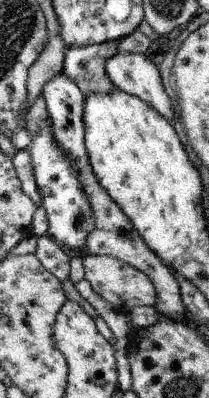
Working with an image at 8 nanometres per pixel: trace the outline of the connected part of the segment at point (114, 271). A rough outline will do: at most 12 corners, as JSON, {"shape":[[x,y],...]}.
{"shape":[[82,255],[85,279],[114,309],[155,307],[150,278],[121,259]]}

